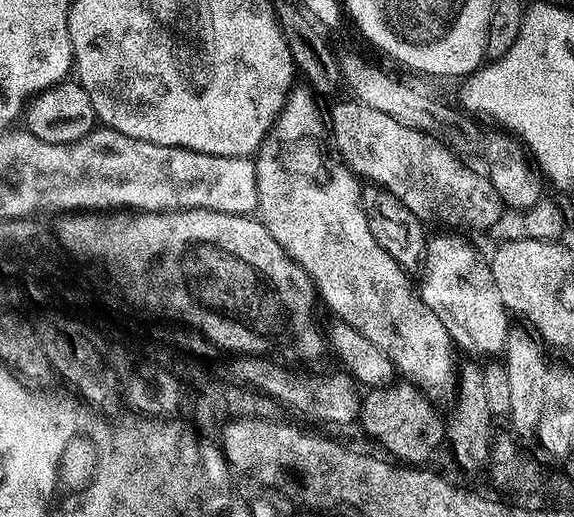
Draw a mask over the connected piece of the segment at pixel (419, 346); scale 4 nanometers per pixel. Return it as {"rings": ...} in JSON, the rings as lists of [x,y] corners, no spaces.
{"rings":[[[300,86],[295,87],[288,95],[288,100],[284,105],[284,109],[280,111],[280,117],[272,124],[271,130],[268,132],[267,138],[260,144],[259,152],[255,153],[256,161],[256,177],[258,178],[258,194],[260,206],[258,209],[258,218],[266,226],[266,230],[270,230],[272,237],[285,248],[295,260],[300,263],[308,275],[311,276],[315,284],[319,297],[329,304],[338,315],[344,319],[343,323],[347,327],[355,328],[362,333],[370,342],[374,342],[390,362],[393,363],[395,371],[413,388],[419,388],[420,393],[437,406],[443,404],[450,405],[457,399],[458,387],[456,388],[456,356],[457,349],[452,343],[450,334],[446,330],[446,326],[442,326],[442,318],[438,318],[438,314],[434,314],[434,310],[430,310],[430,306],[426,306],[426,302],[420,297],[417,285],[414,283],[413,277],[402,270],[402,266],[398,266],[398,262],[394,262],[394,258],[390,258],[390,254],[386,254],[386,250],[382,250],[382,246],[378,246],[378,238],[374,238],[374,234],[370,234],[370,222],[366,222],[366,210],[364,209],[364,197],[362,195],[362,184],[355,172],[348,169],[347,164],[343,160],[337,158],[331,151],[320,145],[320,135],[325,135],[326,124],[320,121],[320,108],[316,104],[317,99],[313,93]]]}

